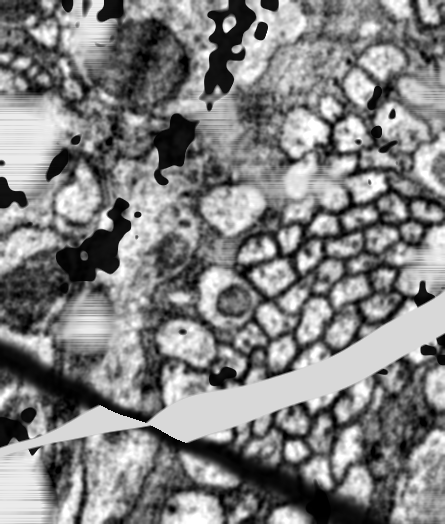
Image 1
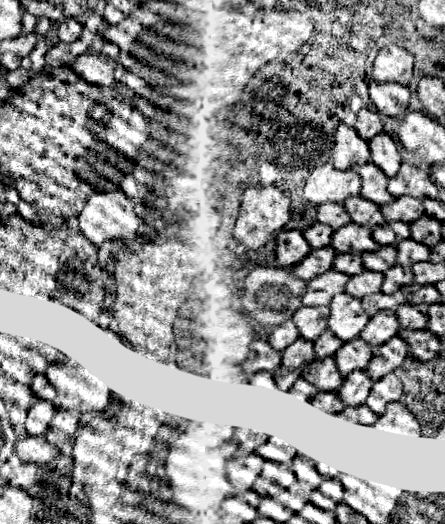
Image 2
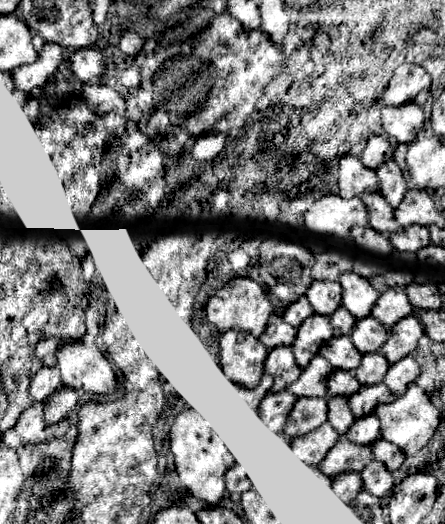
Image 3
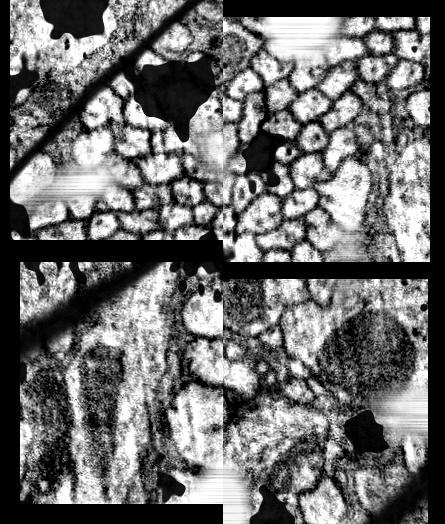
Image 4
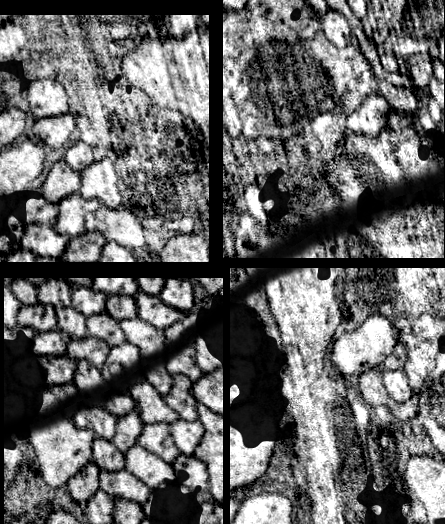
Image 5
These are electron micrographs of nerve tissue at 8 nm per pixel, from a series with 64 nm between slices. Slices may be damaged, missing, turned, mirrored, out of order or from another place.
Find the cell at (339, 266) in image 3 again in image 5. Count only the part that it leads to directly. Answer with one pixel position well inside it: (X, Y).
(151, 340)

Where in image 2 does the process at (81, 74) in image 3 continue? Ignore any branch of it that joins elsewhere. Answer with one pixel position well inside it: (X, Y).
(69, 31)

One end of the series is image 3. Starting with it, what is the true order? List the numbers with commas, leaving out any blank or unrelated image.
3, 2, 5, 4, 1

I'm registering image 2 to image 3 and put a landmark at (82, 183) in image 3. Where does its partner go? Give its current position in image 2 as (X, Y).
(72, 131)

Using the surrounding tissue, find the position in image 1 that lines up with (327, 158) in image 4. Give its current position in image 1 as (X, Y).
(338, 466)

